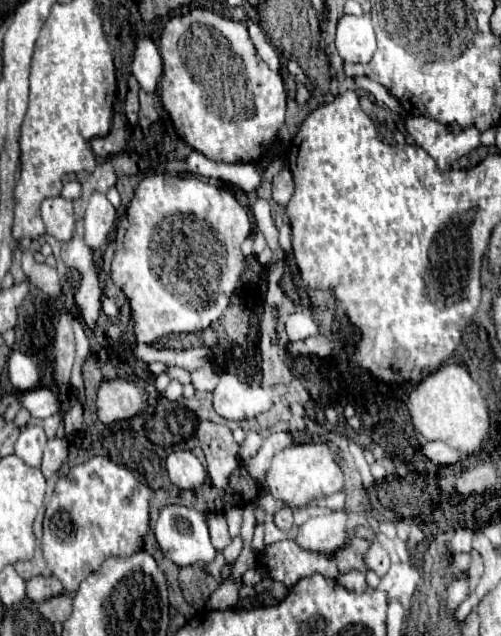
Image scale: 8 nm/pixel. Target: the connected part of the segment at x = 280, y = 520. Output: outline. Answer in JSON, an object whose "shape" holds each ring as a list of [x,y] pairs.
{"shape":[[[281,509],[275,513],[275,525],[283,531],[289,531],[293,527],[293,511],[291,509]]]}

